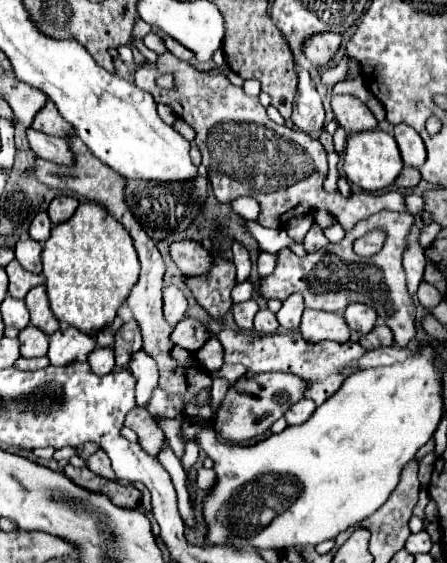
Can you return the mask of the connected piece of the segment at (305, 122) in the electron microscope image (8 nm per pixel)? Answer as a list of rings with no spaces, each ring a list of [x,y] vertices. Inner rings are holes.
[[[296,62],[296,72],[298,72],[298,96],[294,100],[292,108],[292,124],[306,134],[318,132],[324,128],[324,108],[320,94],[316,92],[312,78],[308,76],[308,70],[300,68]]]

